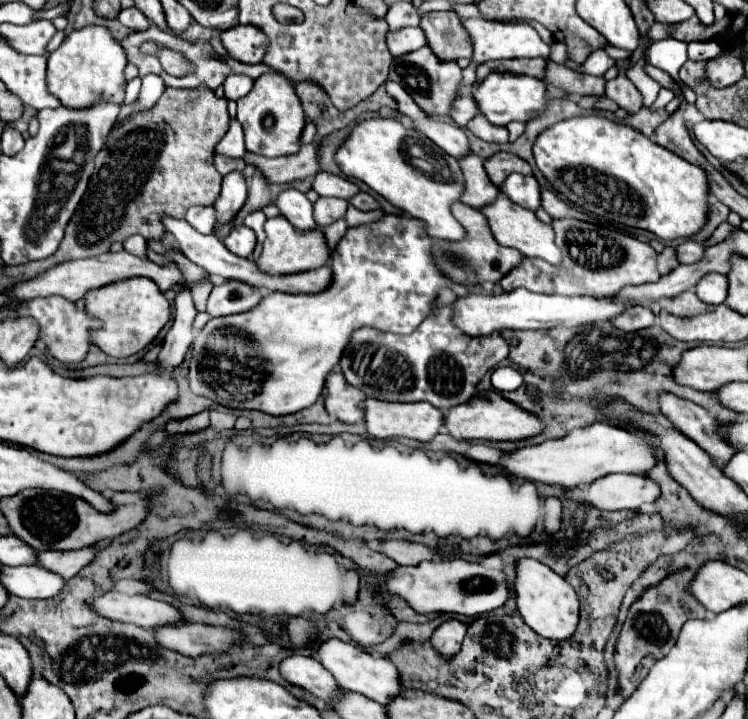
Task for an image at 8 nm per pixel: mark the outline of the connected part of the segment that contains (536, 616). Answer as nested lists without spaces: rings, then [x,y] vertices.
[[[515,559],[515,599],[523,621],[545,639],[569,639],[579,621],[579,599],[573,587],[547,565],[535,559]]]

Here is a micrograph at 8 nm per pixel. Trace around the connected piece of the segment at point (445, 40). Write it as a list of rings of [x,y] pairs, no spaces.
[[[455,11],[425,13],[419,27],[425,31],[429,47],[435,51],[435,55],[439,55],[439,59],[471,59],[473,43]]]

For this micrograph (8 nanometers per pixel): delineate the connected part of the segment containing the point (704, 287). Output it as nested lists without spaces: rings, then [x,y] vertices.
[[[709,273],[703,275],[703,279],[695,285],[695,293],[701,301],[719,305],[727,297],[727,277],[721,273]]]

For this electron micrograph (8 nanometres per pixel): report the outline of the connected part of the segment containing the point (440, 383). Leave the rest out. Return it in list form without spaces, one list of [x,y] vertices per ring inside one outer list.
[[[451,305],[431,311],[431,315],[411,333],[395,335],[371,327],[361,327],[351,335],[351,343],[341,357],[345,379],[367,397],[383,401],[429,401],[447,411],[471,399],[483,375],[509,355],[501,335],[469,337],[451,323]]]

